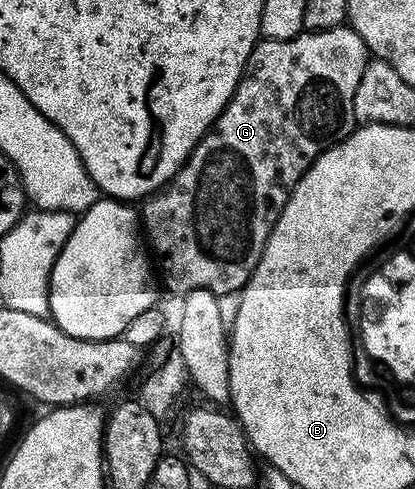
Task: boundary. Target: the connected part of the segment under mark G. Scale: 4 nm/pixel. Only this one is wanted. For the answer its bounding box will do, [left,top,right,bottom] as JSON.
[141,25,369,297]

